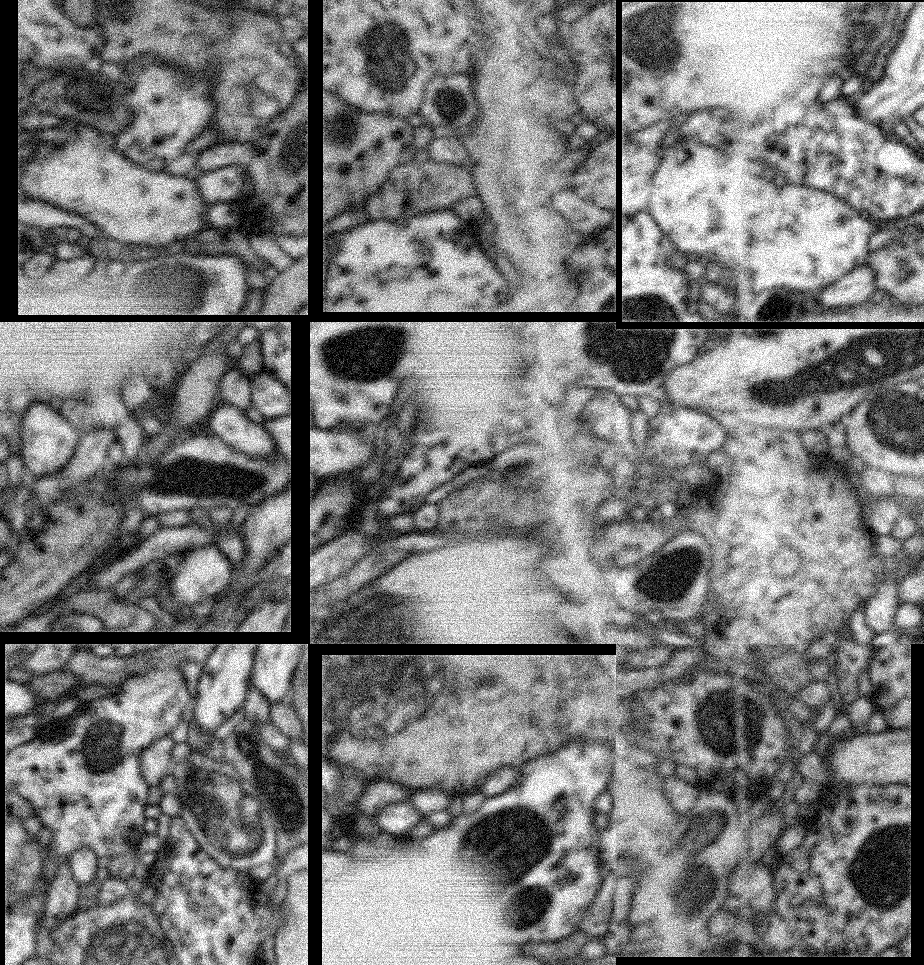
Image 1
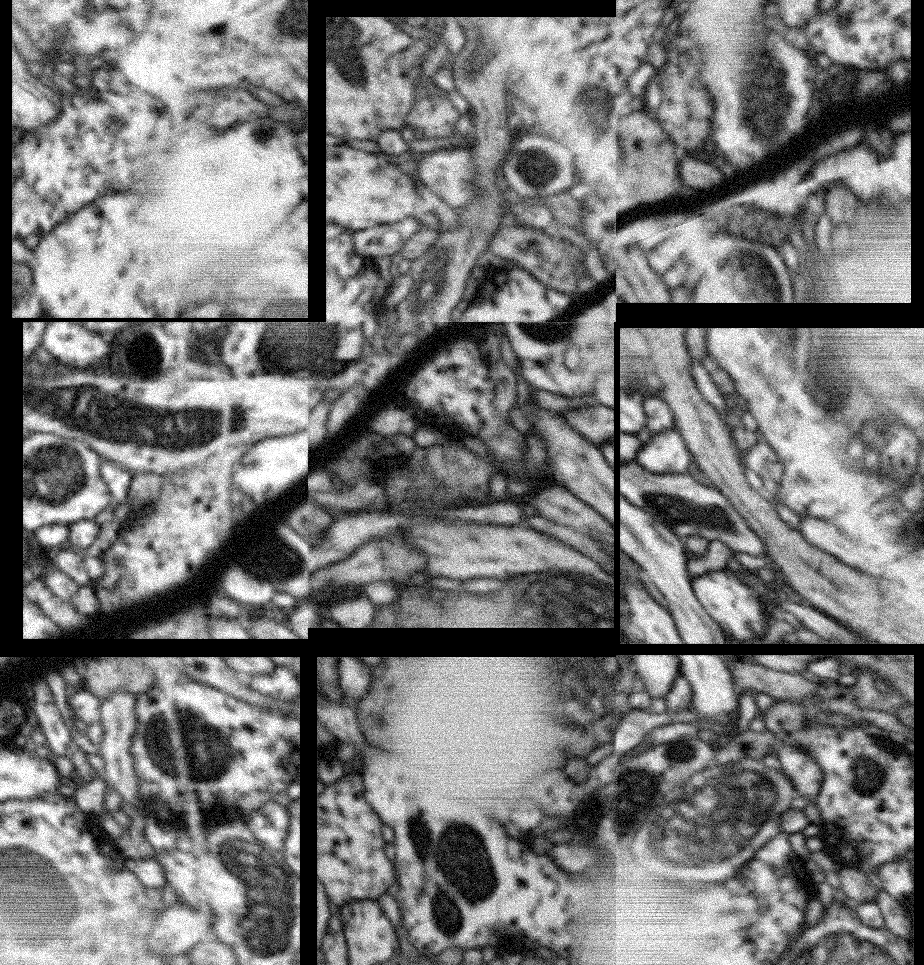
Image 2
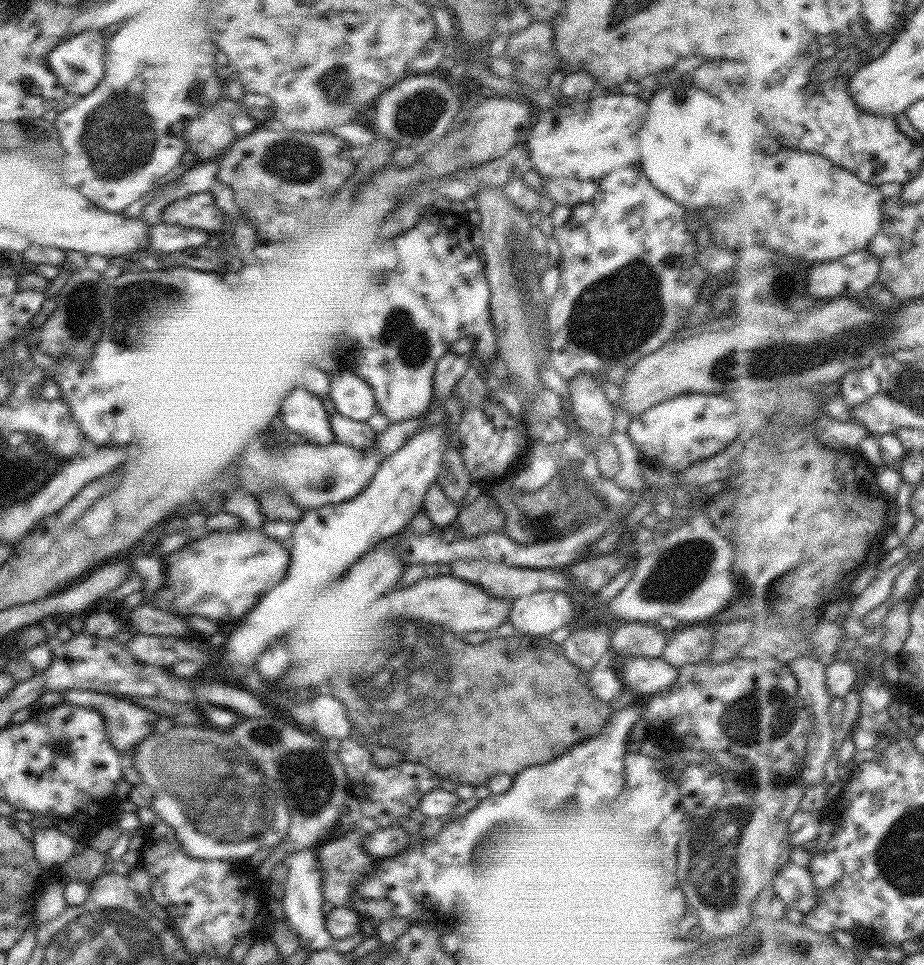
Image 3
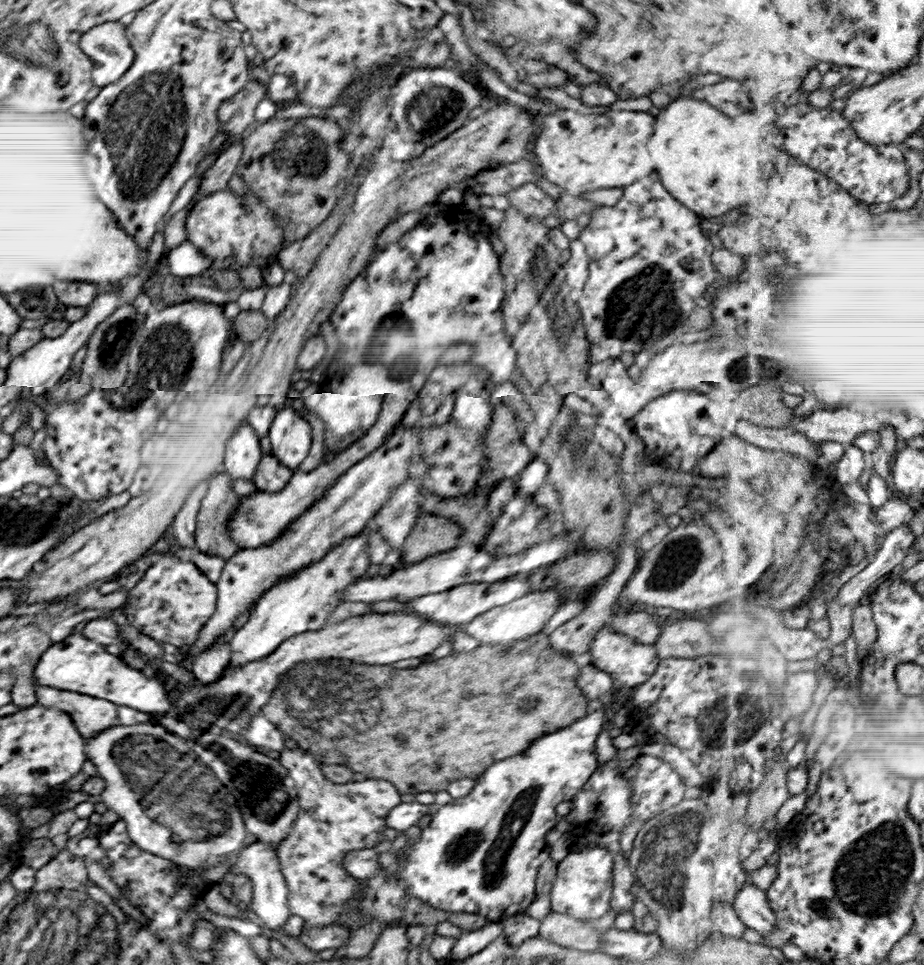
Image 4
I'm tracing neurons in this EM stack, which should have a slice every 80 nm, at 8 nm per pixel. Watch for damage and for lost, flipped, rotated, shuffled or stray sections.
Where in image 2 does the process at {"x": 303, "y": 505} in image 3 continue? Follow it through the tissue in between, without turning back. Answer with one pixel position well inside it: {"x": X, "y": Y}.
{"x": 685, "y": 504}

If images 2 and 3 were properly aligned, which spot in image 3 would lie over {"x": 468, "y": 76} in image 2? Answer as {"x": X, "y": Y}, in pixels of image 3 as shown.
{"x": 496, "y": 18}

